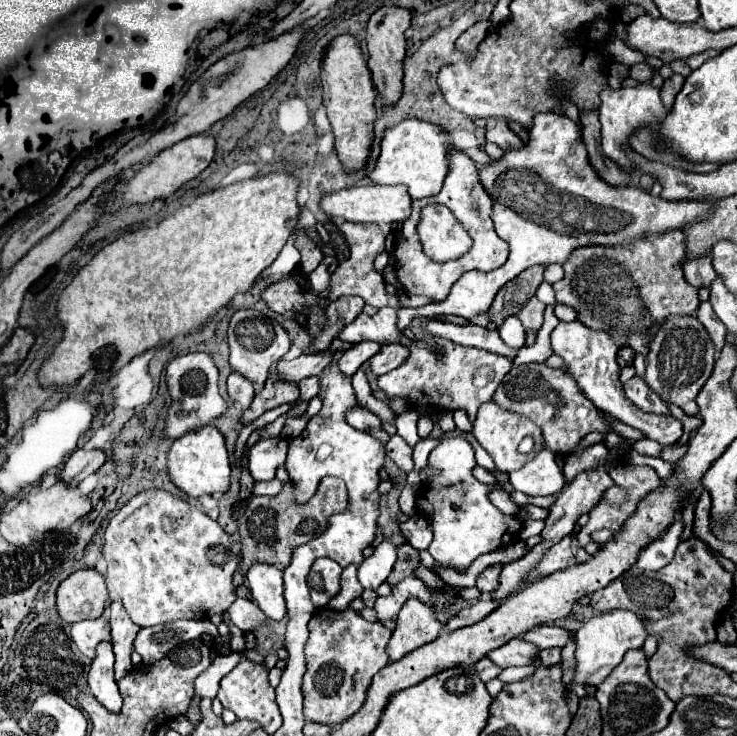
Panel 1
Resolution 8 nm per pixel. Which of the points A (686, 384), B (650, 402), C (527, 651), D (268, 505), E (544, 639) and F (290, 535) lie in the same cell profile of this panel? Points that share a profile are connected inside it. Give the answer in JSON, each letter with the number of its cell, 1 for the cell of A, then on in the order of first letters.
{"A":1,"B":2,"C":3,"D":4,"E":5,"F":4}

